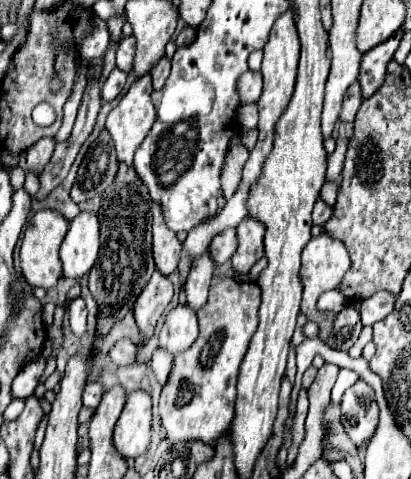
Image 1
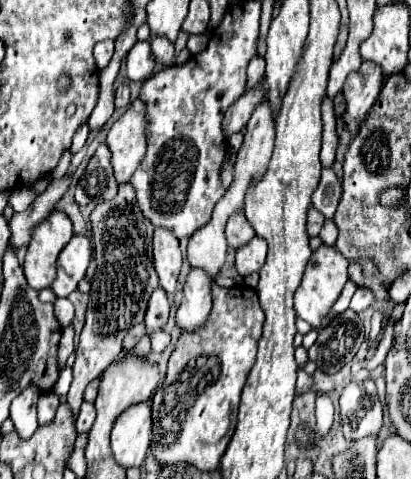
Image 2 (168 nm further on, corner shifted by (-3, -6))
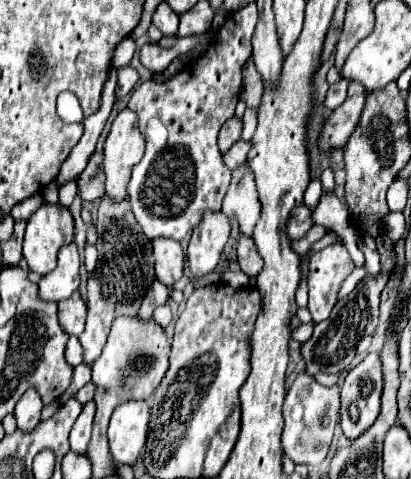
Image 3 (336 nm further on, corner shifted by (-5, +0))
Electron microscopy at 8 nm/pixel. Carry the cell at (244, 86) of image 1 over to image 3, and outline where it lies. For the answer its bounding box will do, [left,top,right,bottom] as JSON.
[219,116,243,152]

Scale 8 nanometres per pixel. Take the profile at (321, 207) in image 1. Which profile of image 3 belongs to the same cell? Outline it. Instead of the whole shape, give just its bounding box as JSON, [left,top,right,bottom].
[289,204,313,240]

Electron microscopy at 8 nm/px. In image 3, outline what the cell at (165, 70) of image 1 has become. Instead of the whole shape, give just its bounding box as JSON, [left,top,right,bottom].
[153,2,179,38]

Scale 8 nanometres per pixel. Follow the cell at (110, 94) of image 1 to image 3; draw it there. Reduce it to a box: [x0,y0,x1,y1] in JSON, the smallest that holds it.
[117,66,139,98]

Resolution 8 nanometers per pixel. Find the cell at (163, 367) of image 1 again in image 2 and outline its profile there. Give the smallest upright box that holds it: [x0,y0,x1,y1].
[151,330,171,352]

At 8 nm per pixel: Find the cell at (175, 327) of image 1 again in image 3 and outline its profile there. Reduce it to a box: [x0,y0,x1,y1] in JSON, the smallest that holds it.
[187,212,229,284]

